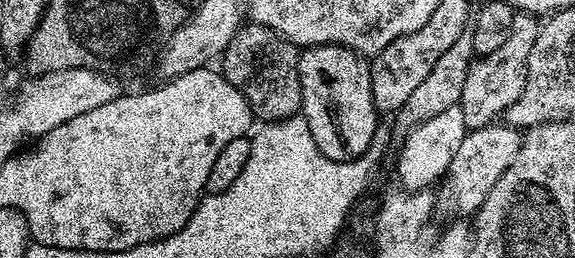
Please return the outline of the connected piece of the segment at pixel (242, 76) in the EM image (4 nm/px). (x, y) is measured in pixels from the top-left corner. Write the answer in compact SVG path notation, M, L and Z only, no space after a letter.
M244 24L233 35L221 56L221 72L246 99L248 107L260 122L270 123L294 117L302 110L301 79L299 78L300 50L288 38L269 27Z

